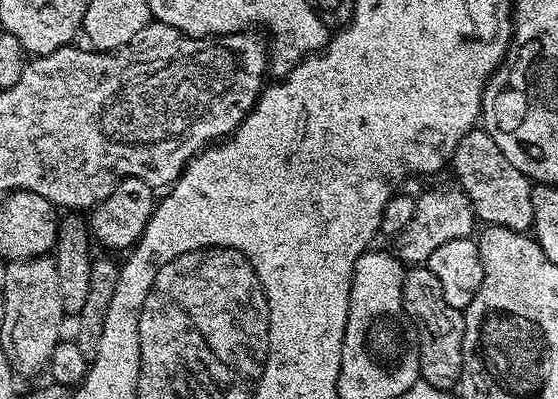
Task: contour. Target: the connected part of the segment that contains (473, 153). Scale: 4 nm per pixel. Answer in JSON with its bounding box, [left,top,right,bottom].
[452,129,533,233]

